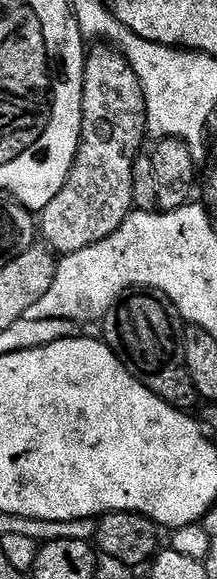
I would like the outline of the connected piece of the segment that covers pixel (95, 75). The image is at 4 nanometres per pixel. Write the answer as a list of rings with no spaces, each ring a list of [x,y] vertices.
[[[97,45],[85,57],[85,84],[83,85],[83,121],[81,122],[81,144],[77,146],[77,156],[71,165],[71,173],[59,189],[55,201],[47,205],[39,213],[39,235],[42,240],[58,256],[79,253],[79,249],[87,249],[87,245],[95,245],[119,225],[134,210],[131,193],[131,177],[135,169],[137,156],[142,154],[141,147],[147,140],[147,105],[143,97],[143,85],[131,69],[120,50],[113,45]]]

